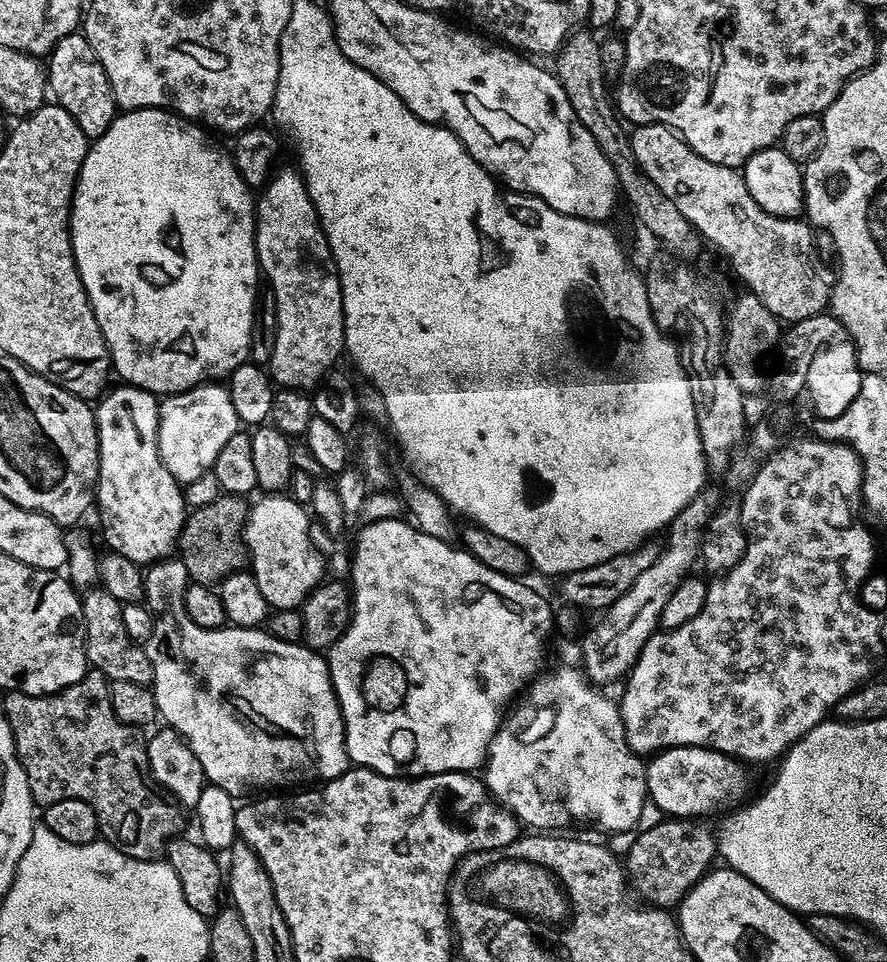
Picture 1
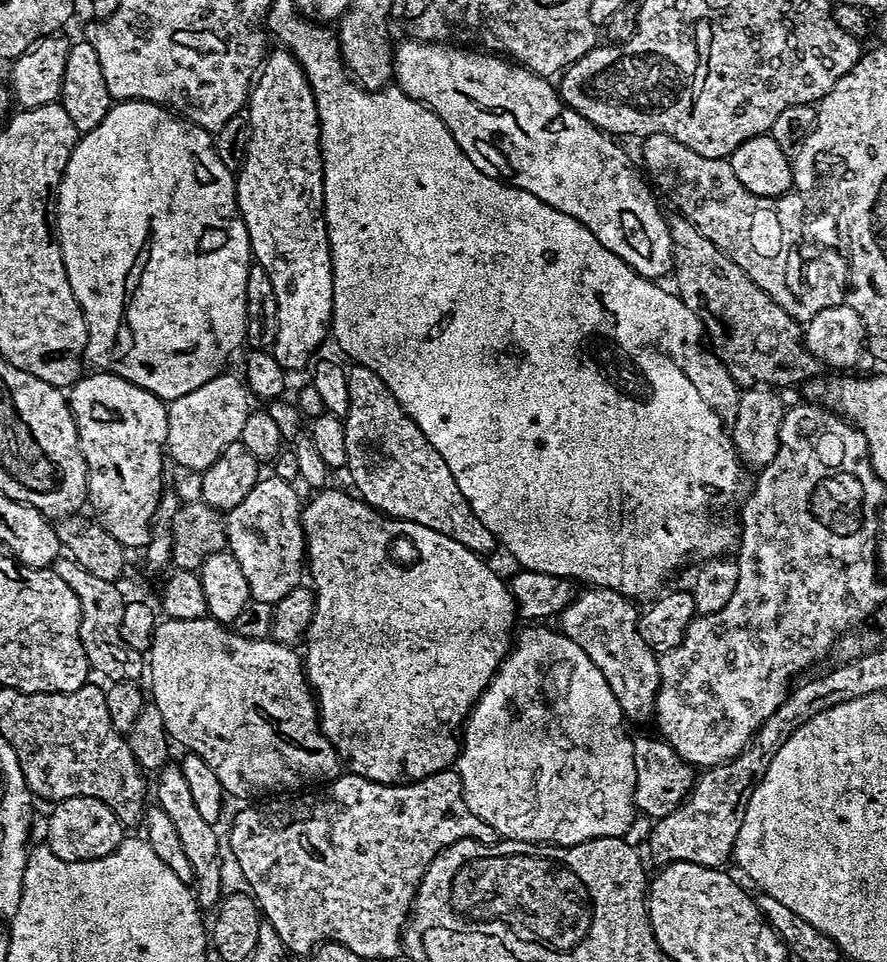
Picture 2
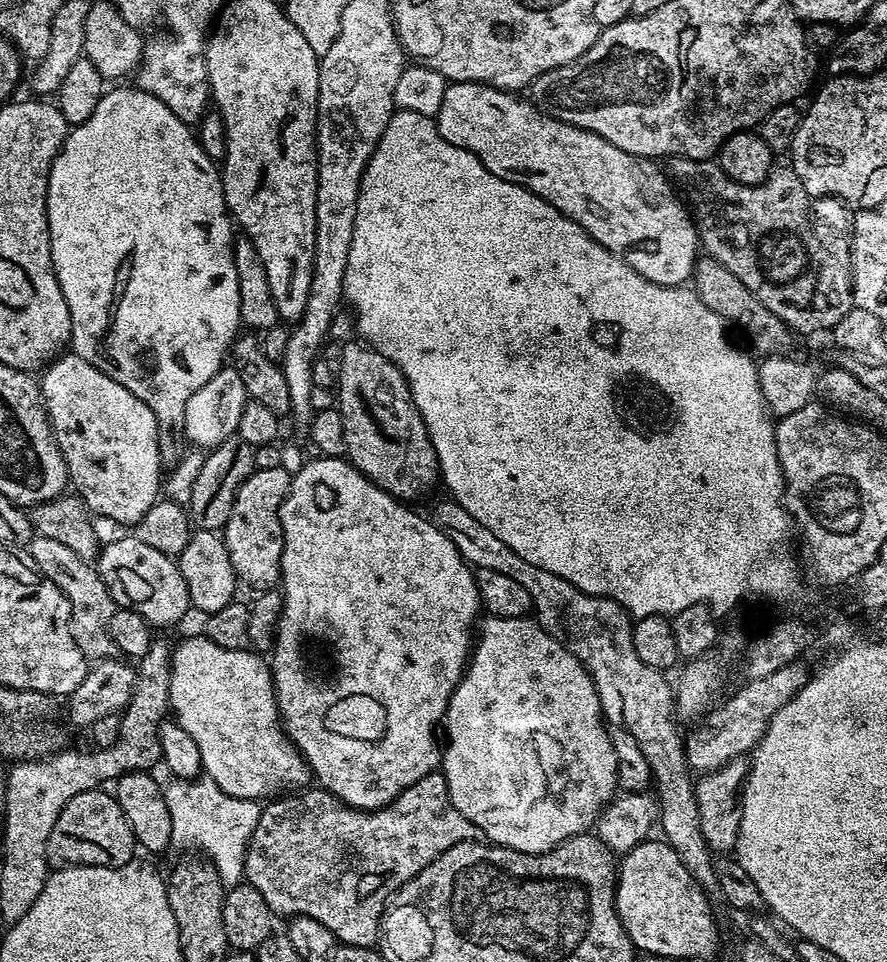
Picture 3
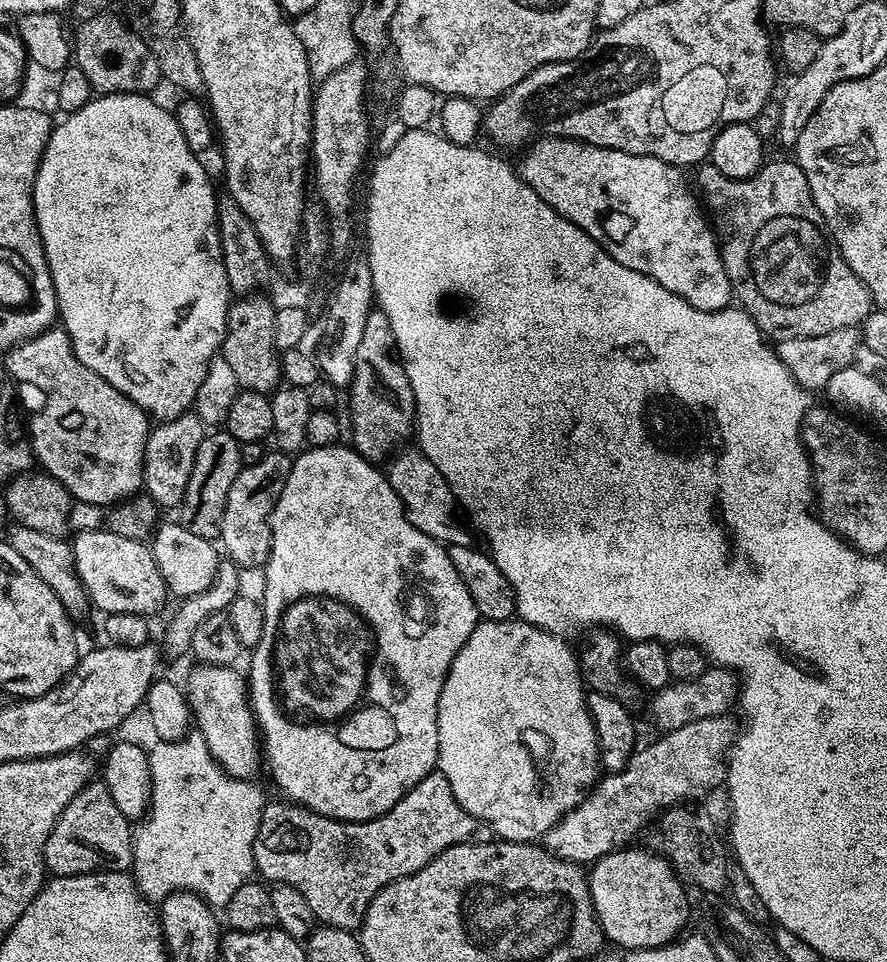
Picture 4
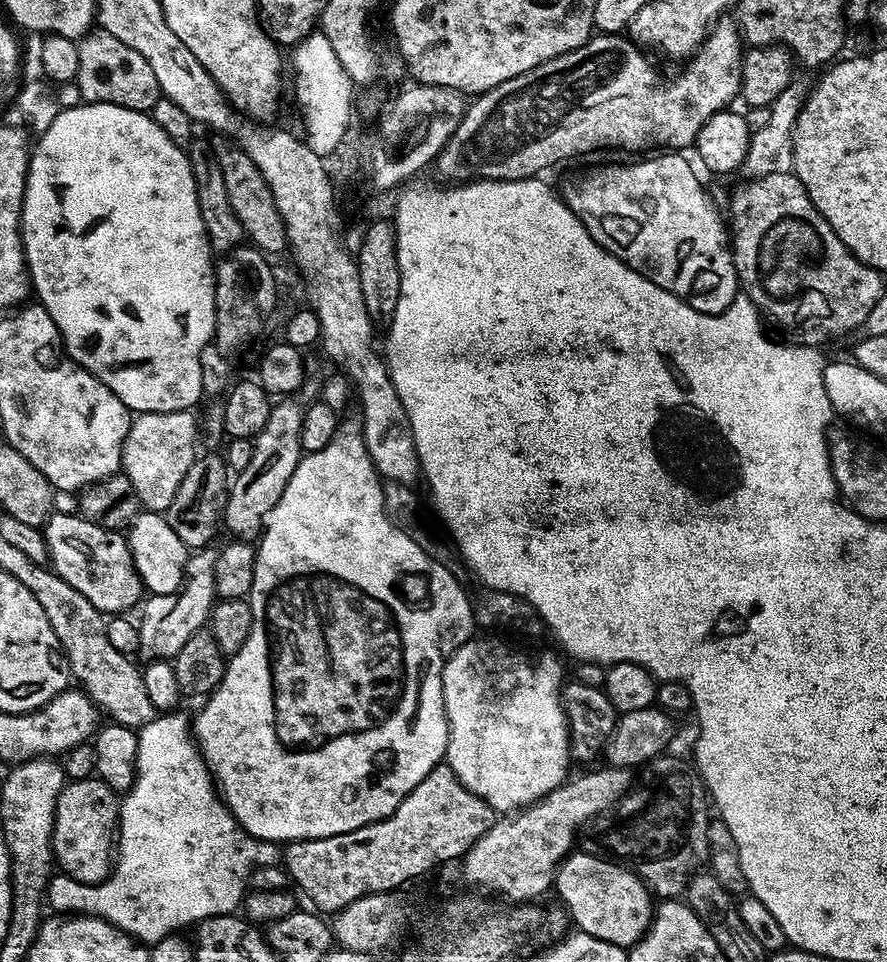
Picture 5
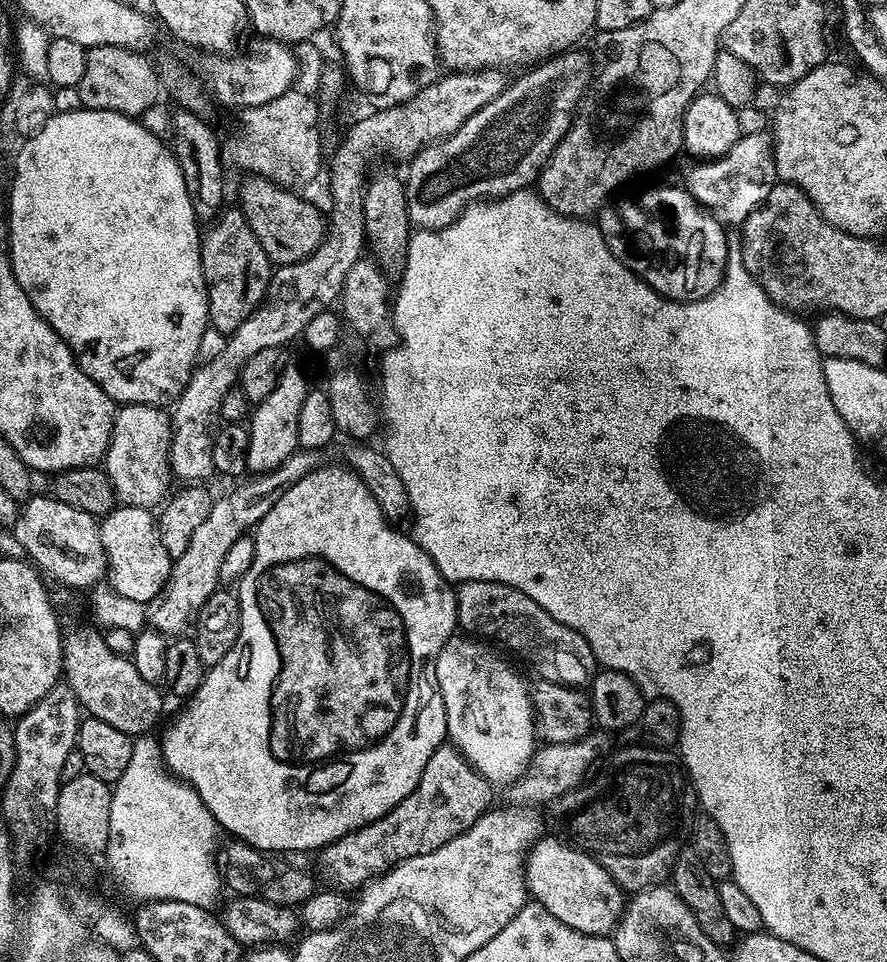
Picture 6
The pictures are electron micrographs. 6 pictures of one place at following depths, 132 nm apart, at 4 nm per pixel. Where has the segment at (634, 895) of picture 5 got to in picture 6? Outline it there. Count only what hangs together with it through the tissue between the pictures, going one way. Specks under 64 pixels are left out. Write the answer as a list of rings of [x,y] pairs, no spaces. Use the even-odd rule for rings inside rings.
[[[548,834],[545,840],[540,838],[533,843],[526,856],[524,874],[531,899],[546,906],[546,910],[550,910],[550,914],[554,914],[558,922],[566,922],[566,926],[591,936],[608,936],[619,924],[626,907],[625,893],[612,881],[610,874],[602,866],[598,866],[598,862],[594,862],[594,858],[590,858],[585,852],[579,852],[555,835]]]

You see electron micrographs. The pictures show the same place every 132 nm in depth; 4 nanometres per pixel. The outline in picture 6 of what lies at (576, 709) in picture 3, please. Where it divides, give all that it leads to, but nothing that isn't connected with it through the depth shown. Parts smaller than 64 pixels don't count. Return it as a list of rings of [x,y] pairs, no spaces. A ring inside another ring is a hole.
[[[454,634],[442,646],[436,659],[436,677],[446,706],[447,739],[455,744],[472,767],[482,773],[493,785],[506,786],[524,772],[524,767],[532,759],[532,753],[538,747],[536,721],[532,715],[530,688],[520,681],[520,676],[504,660],[499,660],[491,647],[485,646],[479,639],[464,634]]]

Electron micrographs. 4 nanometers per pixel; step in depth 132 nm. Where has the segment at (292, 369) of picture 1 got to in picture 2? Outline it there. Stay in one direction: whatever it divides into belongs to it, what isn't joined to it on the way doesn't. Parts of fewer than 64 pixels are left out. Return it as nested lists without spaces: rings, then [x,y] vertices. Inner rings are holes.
[[[273,47],[265,56],[248,94],[246,119],[250,142],[240,171],[235,173],[236,201],[240,216],[246,222],[255,263],[270,274],[270,282],[274,282],[274,298],[278,298],[278,334],[270,351],[286,370],[307,369],[313,363],[320,343],[330,336],[334,298],[332,251],[324,221],[324,163],[320,153],[318,106],[302,66],[287,48]]]

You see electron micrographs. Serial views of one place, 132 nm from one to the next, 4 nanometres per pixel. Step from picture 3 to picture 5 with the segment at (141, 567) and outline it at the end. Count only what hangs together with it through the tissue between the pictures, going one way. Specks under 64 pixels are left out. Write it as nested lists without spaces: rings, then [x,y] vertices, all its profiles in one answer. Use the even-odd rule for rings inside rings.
[[[57,511],[49,516],[42,531],[48,544],[51,567],[78,594],[86,594],[99,612],[124,614],[141,603],[146,589],[132,561],[128,541],[119,531],[103,528],[79,514]],[[141,595],[141,596],[140,596]]]

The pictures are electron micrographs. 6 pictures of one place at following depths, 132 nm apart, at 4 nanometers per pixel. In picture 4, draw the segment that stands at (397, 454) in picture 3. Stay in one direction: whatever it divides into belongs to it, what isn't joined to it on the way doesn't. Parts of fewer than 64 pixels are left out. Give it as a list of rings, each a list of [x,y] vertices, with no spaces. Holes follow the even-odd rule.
[[[374,310],[370,318],[366,318],[366,331],[362,334],[362,343],[358,345],[358,358],[354,358],[354,378],[348,394],[348,412],[352,415],[351,447],[365,460],[387,461],[397,447],[395,444],[413,435],[416,399],[410,378],[396,353],[390,318],[386,318],[382,311]]]

